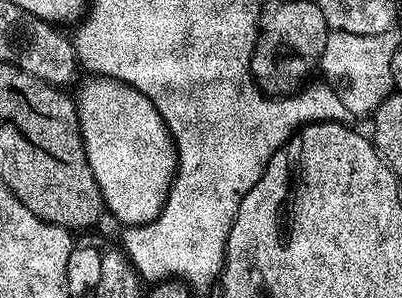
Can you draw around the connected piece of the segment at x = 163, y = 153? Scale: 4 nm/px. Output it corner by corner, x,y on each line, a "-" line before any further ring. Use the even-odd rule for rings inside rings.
93,75
92,80
88,80
80,88
80,93
75,93
76,113
80,119
80,133
82,134
82,142
86,150
86,158
90,162
90,170
94,170
94,182
98,182
98,190
104,199
105,209
116,220
121,220
121,225
135,226
137,224
149,224
154,218
158,218
158,214
164,209
164,203
168,197
168,192
172,188
172,180
176,177
176,143
172,140
167,126
164,125
162,114
158,114
158,110
154,106
154,102
150,102
150,98
146,98
146,94
142,94
134,86
130,86
121,80
112,80
108,76

